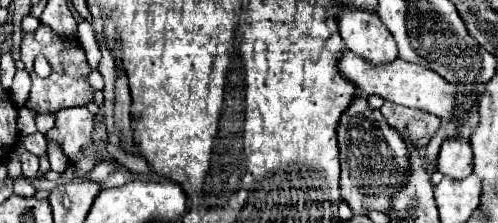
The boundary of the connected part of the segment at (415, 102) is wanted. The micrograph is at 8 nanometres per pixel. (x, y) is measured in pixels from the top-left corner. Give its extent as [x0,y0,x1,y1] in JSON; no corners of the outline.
[338,50,456,120]

